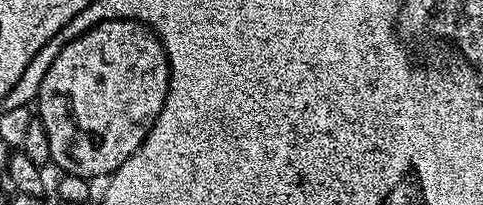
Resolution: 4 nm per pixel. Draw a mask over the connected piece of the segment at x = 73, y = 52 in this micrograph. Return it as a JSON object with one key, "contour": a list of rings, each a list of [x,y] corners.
{"contour":[[[134,19],[97,23],[92,30],[64,45],[56,61],[48,65],[36,100],[36,115],[48,133],[53,166],[63,167],[61,170],[65,174],[79,175],[91,181],[97,180],[97,175],[113,175],[136,149],[140,149],[144,137],[148,137],[156,117],[160,117],[164,109],[169,88],[170,66],[161,39]]]}

